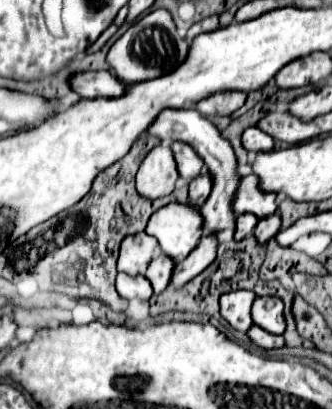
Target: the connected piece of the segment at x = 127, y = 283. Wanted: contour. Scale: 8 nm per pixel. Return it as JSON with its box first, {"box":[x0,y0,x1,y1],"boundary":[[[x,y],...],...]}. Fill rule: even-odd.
{"box":[117,273,153,301],"boundary":[[[119,273],[117,275],[117,293],[127,301],[131,301],[131,299],[147,301],[153,295],[153,289],[151,289],[151,283],[143,275],[129,277],[129,275]]]}

